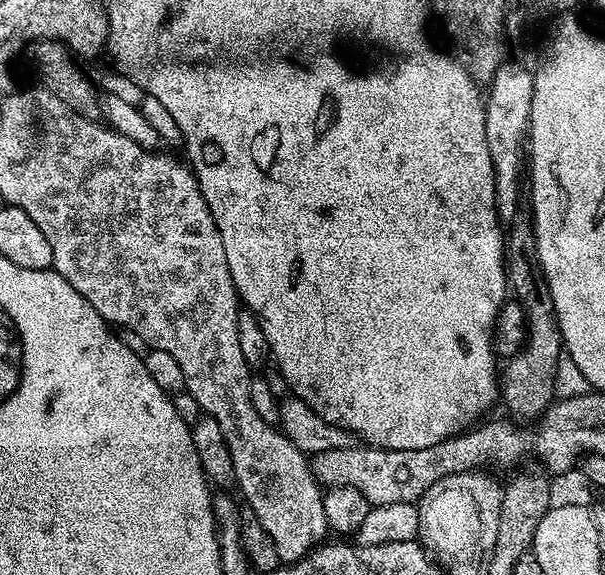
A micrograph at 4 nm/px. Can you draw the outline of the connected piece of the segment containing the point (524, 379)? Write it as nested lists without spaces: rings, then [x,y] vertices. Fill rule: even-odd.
[[[518,216],[507,226],[507,286],[523,308],[528,320],[528,332],[524,348],[512,355],[508,359],[509,364],[502,369],[501,400],[513,415],[535,420],[554,401],[556,362],[563,354],[563,343],[555,304],[541,275],[541,267],[537,265],[537,241],[533,235],[533,223],[528,217]]]

